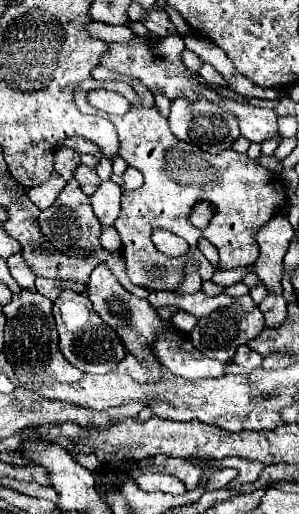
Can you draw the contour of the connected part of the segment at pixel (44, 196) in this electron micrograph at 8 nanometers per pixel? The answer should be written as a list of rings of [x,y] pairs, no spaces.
[[[53,173],[47,183],[39,185],[39,187],[35,187],[35,189],[29,189],[27,197],[29,197],[39,209],[47,209],[47,207],[57,199],[57,195],[59,195],[61,189],[65,187],[65,183],[67,183],[67,181],[61,179],[61,175]]]

